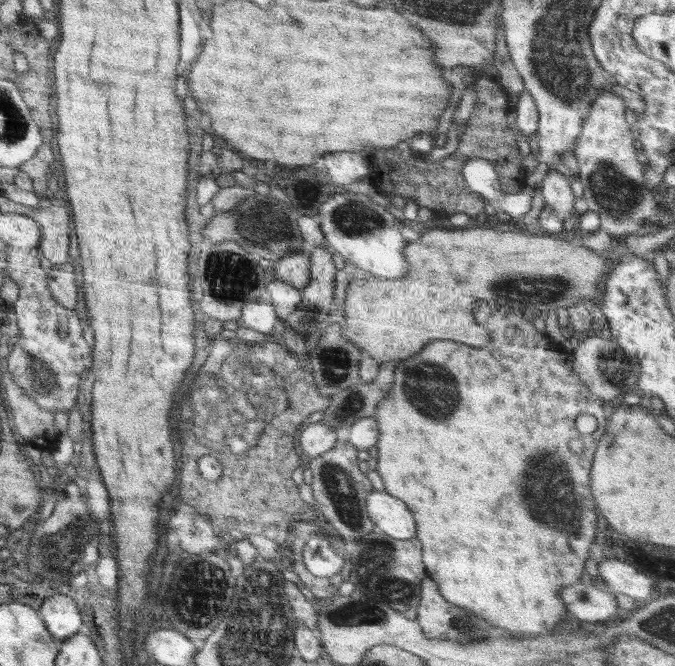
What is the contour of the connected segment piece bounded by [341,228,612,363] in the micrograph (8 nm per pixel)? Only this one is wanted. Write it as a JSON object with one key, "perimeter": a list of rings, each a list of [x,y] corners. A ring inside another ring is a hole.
{"perimeter":[[[492,228],[430,229],[421,234],[417,241],[408,242],[403,248],[403,257],[409,266],[412,266],[412,272],[407,272],[398,280],[386,282],[380,282],[378,277],[370,277],[370,282],[354,278],[347,286],[347,297],[343,302],[346,319],[342,321],[342,336],[380,363],[408,358],[433,340],[454,340],[466,342],[470,346],[484,346],[490,340],[488,330],[476,324],[474,316],[470,314],[474,302],[480,298],[482,302],[502,302],[502,306],[510,306],[510,310],[514,312],[526,310],[528,314],[546,314],[552,308],[568,308],[582,300],[598,303],[599,299],[594,299],[593,296],[598,296],[604,290],[603,282],[612,264],[608,262],[605,253],[587,249],[579,243],[558,239],[550,234],[502,234]]]}

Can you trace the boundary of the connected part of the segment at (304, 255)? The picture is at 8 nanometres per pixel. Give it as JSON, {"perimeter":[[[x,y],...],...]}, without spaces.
{"perimeter":[[[302,244],[300,250],[278,259],[272,270],[275,278],[297,289],[306,287],[310,282],[311,251],[312,248]]]}

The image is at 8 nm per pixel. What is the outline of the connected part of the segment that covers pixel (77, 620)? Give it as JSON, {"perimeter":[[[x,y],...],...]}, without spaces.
{"perimeter":[[[67,590],[57,591],[50,598],[46,598],[39,612],[55,640],[62,642],[82,631],[80,611]]]}

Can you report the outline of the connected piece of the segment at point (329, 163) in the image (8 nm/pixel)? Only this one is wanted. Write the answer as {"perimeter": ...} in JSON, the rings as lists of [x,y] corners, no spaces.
{"perimeter":[[[334,152],[326,154],[324,158],[326,170],[336,184],[350,184],[363,179],[370,170],[369,160],[364,160],[362,156],[354,152]]]}

